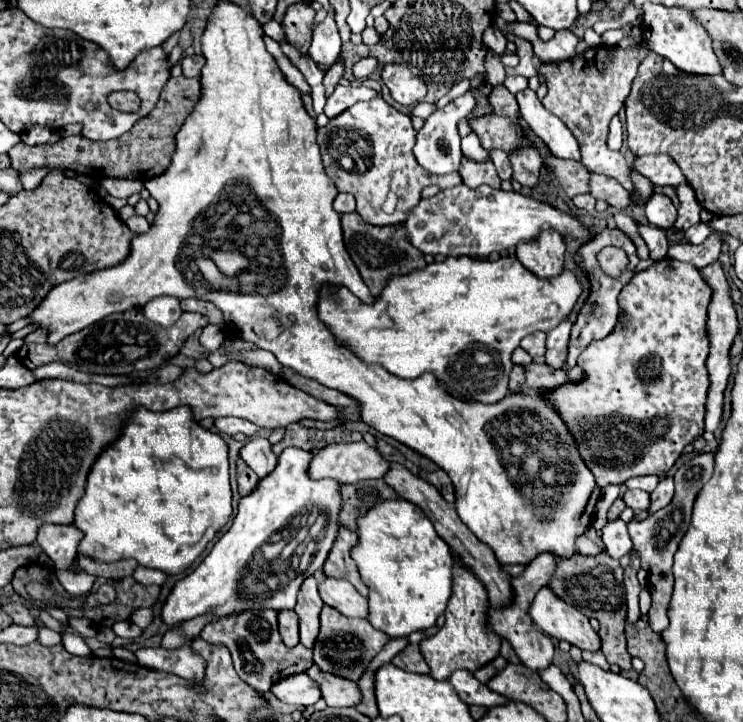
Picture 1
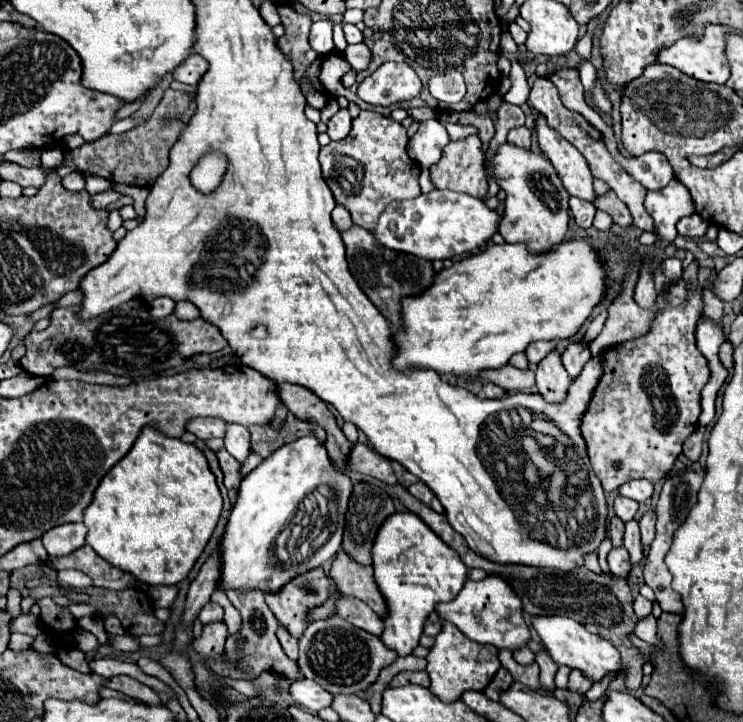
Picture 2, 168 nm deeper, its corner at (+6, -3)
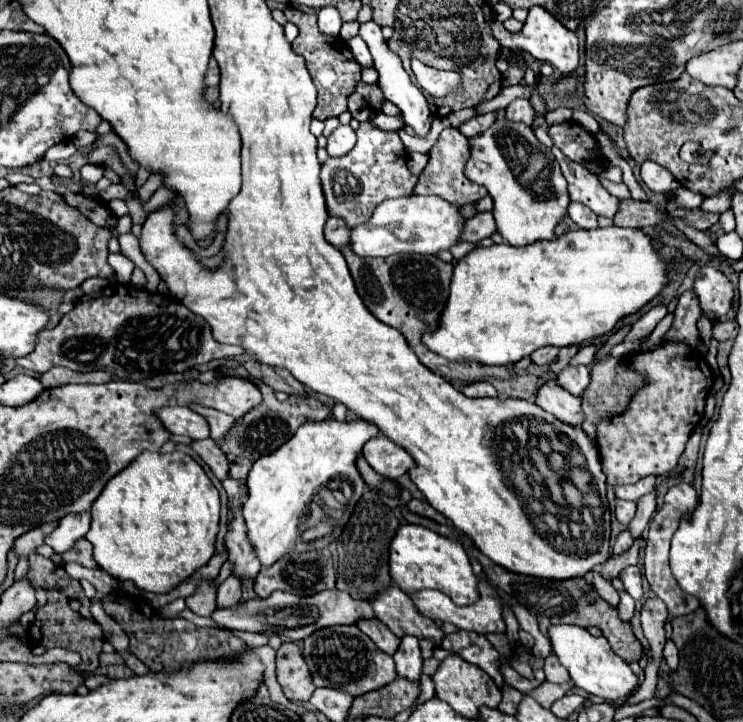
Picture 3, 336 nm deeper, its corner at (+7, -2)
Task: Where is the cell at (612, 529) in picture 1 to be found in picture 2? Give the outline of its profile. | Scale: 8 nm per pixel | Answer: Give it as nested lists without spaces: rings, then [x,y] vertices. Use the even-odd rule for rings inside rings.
[[[624,546],[612,548],[608,552],[608,566],[610,566],[612,574],[628,578],[628,574],[630,574],[630,560],[628,560],[628,552],[624,550]]]

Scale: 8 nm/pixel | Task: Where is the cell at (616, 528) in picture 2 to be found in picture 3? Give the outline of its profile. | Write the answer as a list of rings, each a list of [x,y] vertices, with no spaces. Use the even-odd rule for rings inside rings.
[[[629,531],[619,533],[619,537],[615,539],[615,545],[613,545],[613,553],[615,553],[615,555],[625,553],[625,551],[627,551],[627,549],[633,545],[633,541],[635,541],[635,537],[633,537]]]

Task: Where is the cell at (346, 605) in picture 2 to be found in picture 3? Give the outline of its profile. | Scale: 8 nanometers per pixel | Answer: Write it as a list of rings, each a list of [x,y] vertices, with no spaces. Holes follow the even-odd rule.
[[[379,619],[377,621],[357,621],[357,627],[377,645],[377,649],[381,649],[387,655],[395,655],[395,651],[401,645],[401,639],[395,637],[387,625],[383,625]]]

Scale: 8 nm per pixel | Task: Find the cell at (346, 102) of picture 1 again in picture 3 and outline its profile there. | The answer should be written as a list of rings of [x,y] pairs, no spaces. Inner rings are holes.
[[[339,125],[339,129],[333,131],[327,143],[327,153],[329,157],[343,157],[355,147],[355,131],[349,125]]]

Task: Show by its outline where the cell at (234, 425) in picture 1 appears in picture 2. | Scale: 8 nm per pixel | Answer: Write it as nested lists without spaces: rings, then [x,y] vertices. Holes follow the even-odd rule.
[[[194,418],[188,422],[188,430],[194,432],[202,440],[224,438],[226,426],[228,426],[228,422],[220,420],[220,418]]]

